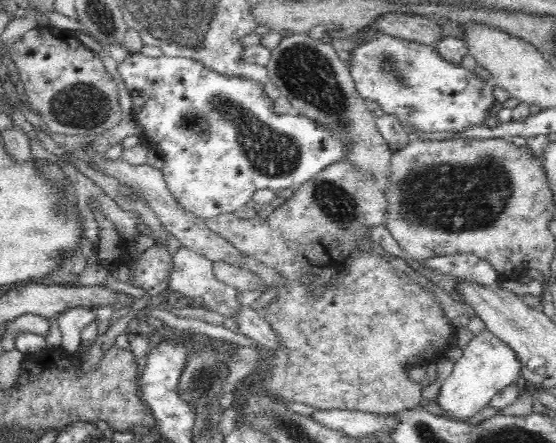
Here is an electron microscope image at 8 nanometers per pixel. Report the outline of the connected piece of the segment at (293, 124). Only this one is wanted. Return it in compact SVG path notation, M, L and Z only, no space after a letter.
M142 52L127 55L123 61L118 63L118 71L127 93L131 95L131 101L133 102L131 117L141 126L141 136L154 151L164 158L165 167L163 167L162 171L165 175L165 180L169 184L171 193L185 209L192 211L199 217L215 217L221 215L221 213L234 212L236 209L245 206L247 201L252 199L253 193L258 189L273 189L276 192L280 189L297 189L303 183L311 181L313 177L317 177L322 170L340 160L347 159L352 152L352 147L348 145L348 141L345 141L338 133L334 132L334 129L329 129L328 125L321 123L318 119L313 119L297 112L277 113L275 101L265 93L265 83L262 81L243 78L243 76L233 76L232 74L217 73L204 67L195 59L169 57L164 54L160 57L151 57Z

